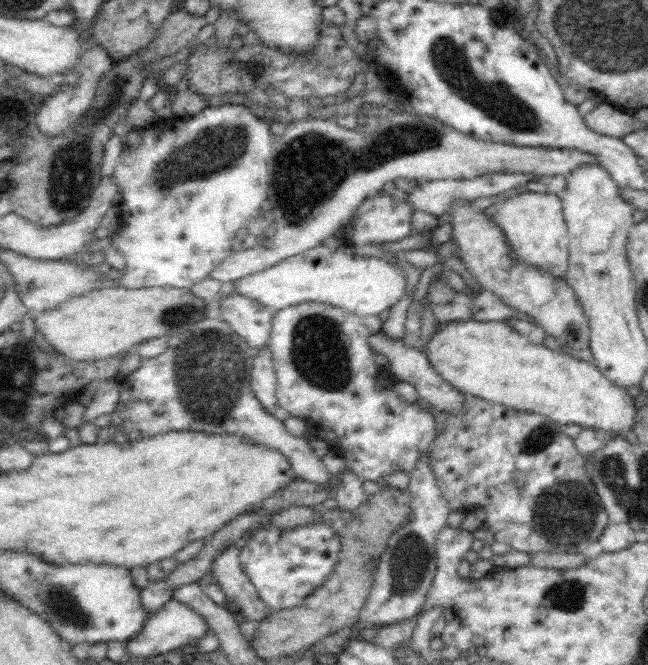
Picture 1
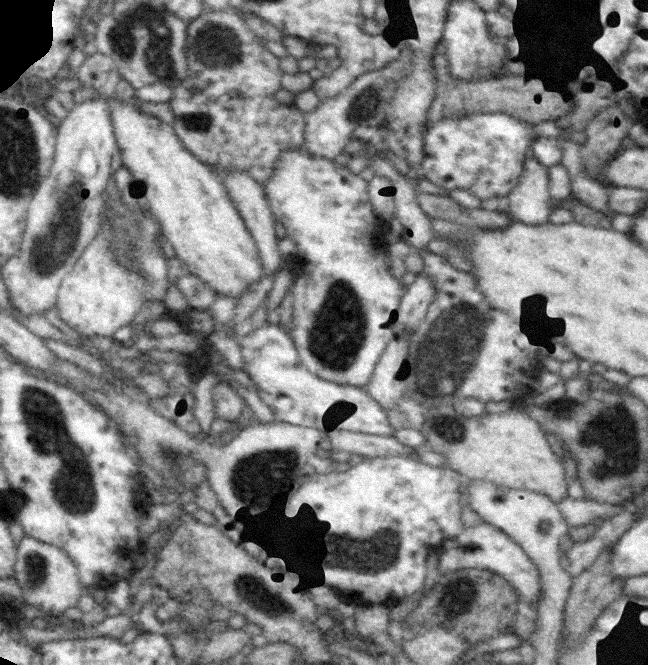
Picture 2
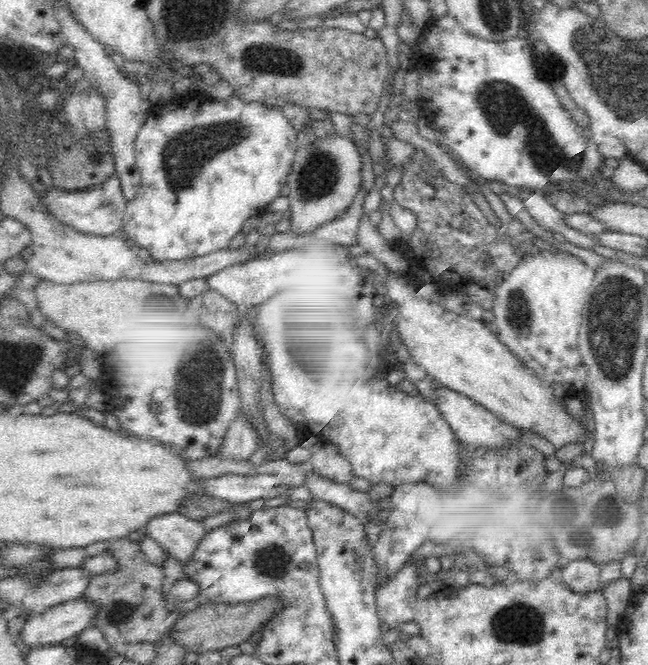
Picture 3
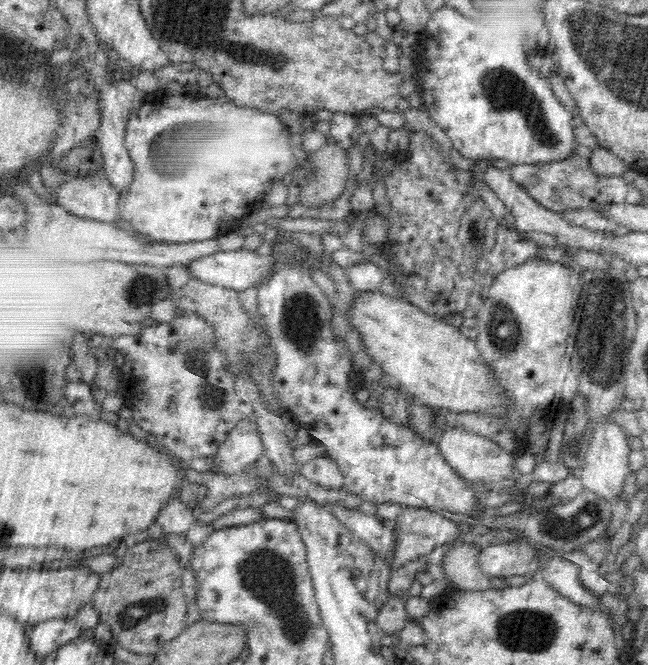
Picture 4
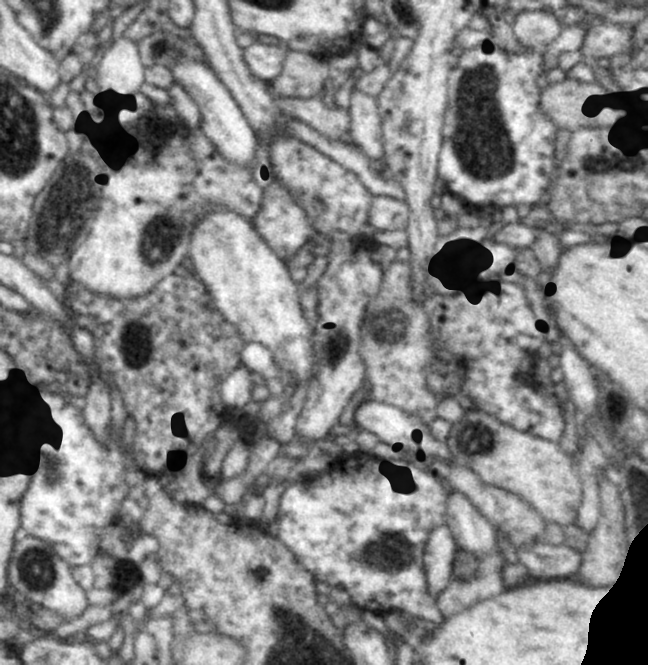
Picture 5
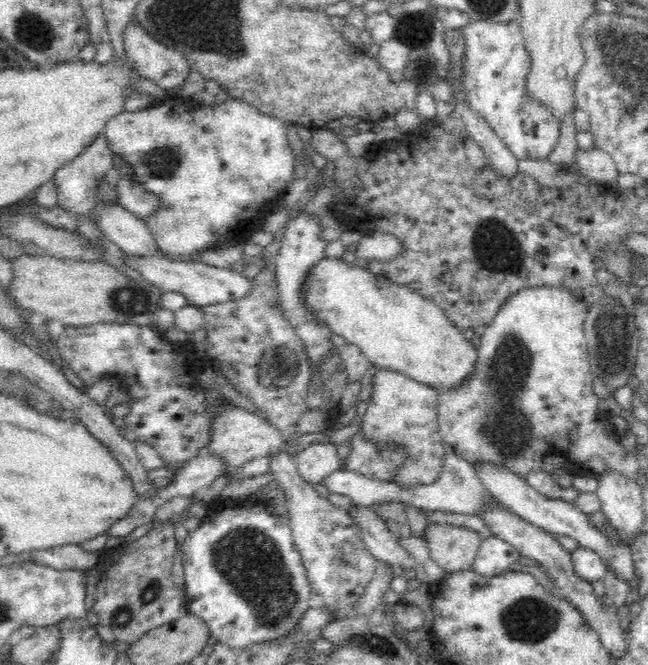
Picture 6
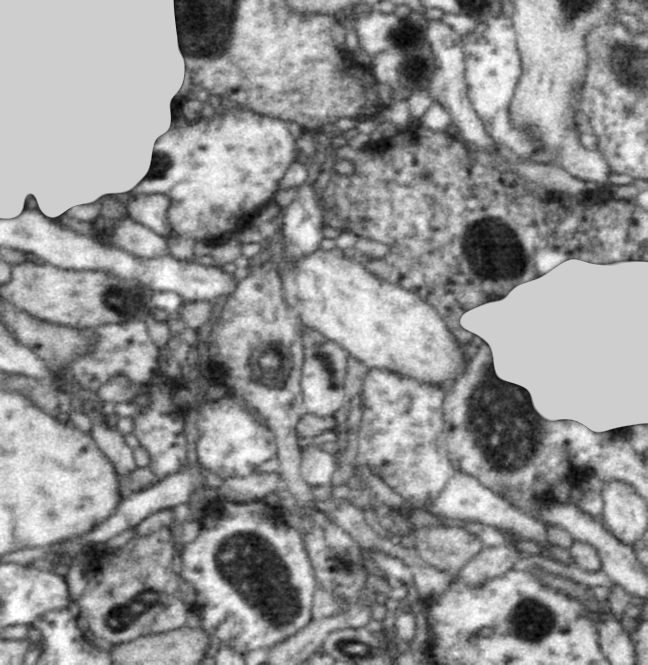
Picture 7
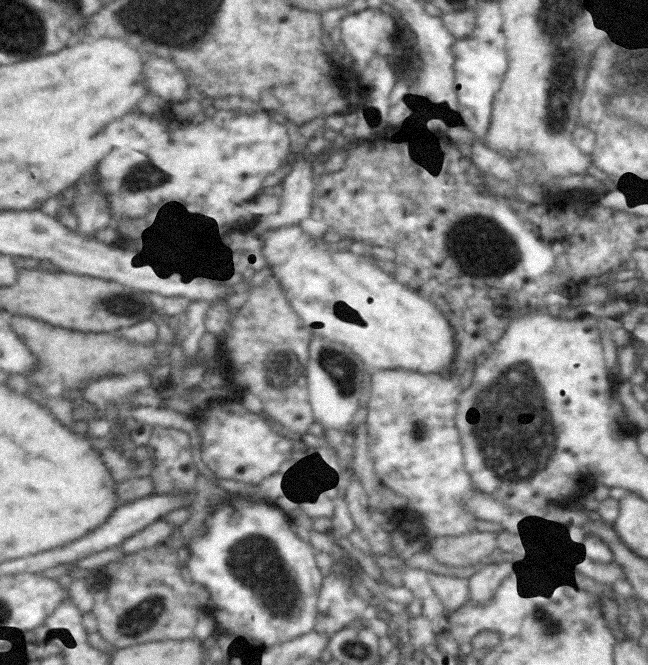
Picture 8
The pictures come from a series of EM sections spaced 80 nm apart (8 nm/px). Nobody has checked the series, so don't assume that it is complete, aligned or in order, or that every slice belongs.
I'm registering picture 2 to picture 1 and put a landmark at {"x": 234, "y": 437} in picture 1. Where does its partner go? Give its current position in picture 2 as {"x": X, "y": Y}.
{"x": 462, "y": 285}

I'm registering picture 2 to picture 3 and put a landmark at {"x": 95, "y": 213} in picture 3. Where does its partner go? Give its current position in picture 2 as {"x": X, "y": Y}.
{"x": 486, "y": 543}

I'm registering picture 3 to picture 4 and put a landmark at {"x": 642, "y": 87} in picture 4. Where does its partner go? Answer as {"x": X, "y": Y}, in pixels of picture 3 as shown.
{"x": 647, "y": 108}

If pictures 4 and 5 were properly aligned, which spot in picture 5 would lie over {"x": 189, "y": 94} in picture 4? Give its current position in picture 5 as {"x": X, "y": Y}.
{"x": 342, "y": 596}

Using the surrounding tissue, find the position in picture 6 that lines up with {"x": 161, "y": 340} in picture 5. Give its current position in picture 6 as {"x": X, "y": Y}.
{"x": 473, "y": 256}

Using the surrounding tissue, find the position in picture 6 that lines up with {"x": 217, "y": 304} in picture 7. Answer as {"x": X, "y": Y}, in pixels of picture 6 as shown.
{"x": 221, "y": 310}

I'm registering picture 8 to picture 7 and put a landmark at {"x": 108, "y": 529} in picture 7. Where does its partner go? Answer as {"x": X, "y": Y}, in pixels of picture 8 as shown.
{"x": 119, "y": 533}

